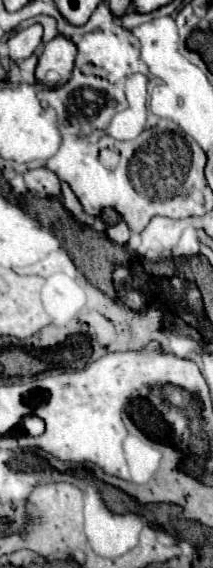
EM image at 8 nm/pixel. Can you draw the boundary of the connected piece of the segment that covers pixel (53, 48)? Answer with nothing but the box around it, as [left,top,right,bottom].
[36,35,78,87]

